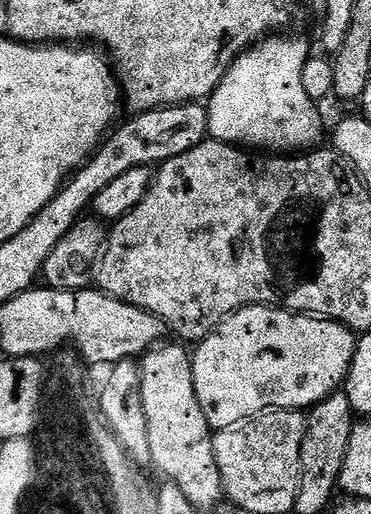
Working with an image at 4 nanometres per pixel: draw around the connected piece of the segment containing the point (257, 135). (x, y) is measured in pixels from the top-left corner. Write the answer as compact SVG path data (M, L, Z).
M271 34L233 57L230 69L222 73L220 86L216 86L208 98L206 127L213 139L247 150L265 150L270 154L302 154L317 149L323 143L319 105L304 91L304 62L310 59L312 49L308 41L286 35L290 34Z

